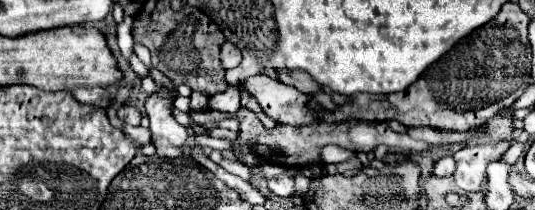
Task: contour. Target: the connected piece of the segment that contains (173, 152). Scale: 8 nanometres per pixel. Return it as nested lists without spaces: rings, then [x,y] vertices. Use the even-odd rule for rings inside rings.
[[[160,89],[160,93],[148,95],[146,101],[152,145],[156,147],[156,155],[164,159],[178,159],[188,141],[186,127],[176,123],[176,119],[170,113],[172,101],[174,93],[168,89]]]

